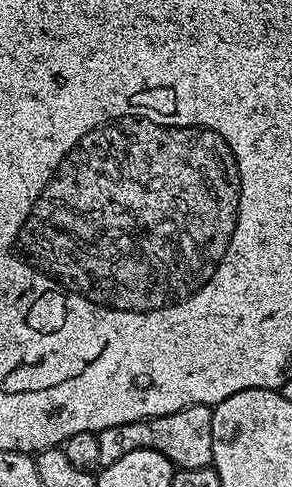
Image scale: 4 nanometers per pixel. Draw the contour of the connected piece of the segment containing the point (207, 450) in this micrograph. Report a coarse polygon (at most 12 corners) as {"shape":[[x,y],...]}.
{"shape":[[211,405],[96,434],[100,465],[153,449],[176,469],[211,465]]}

